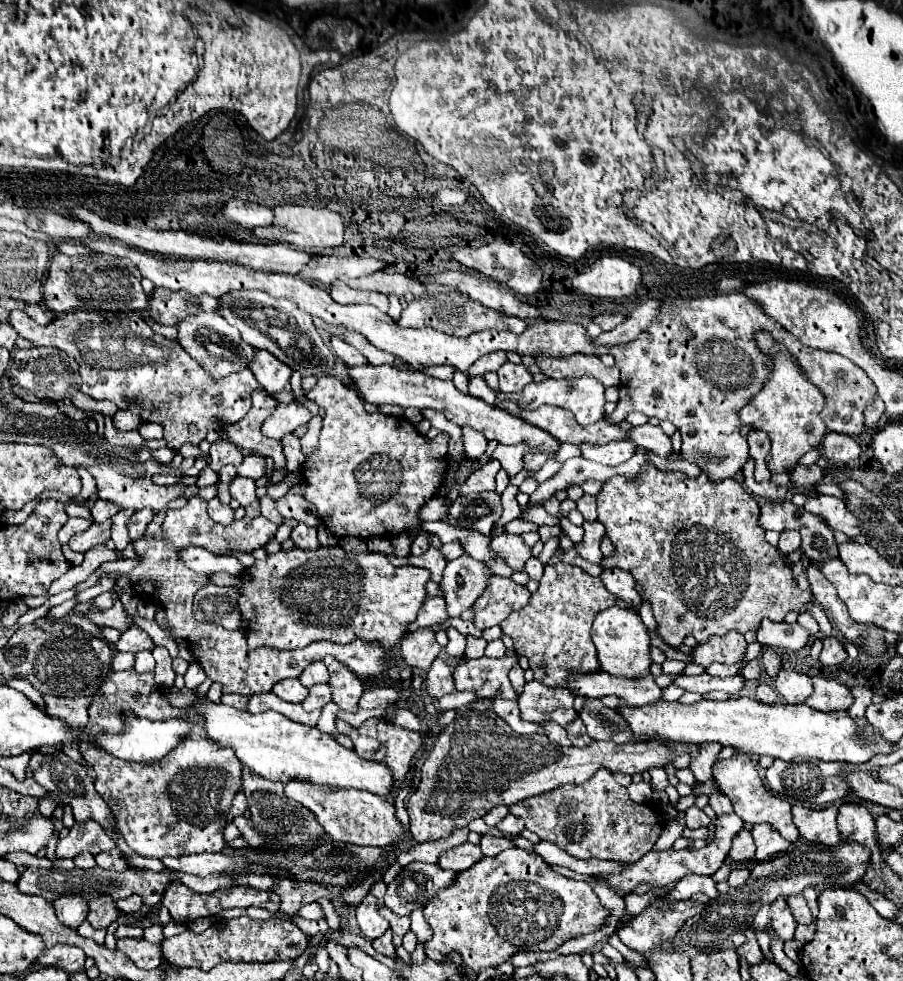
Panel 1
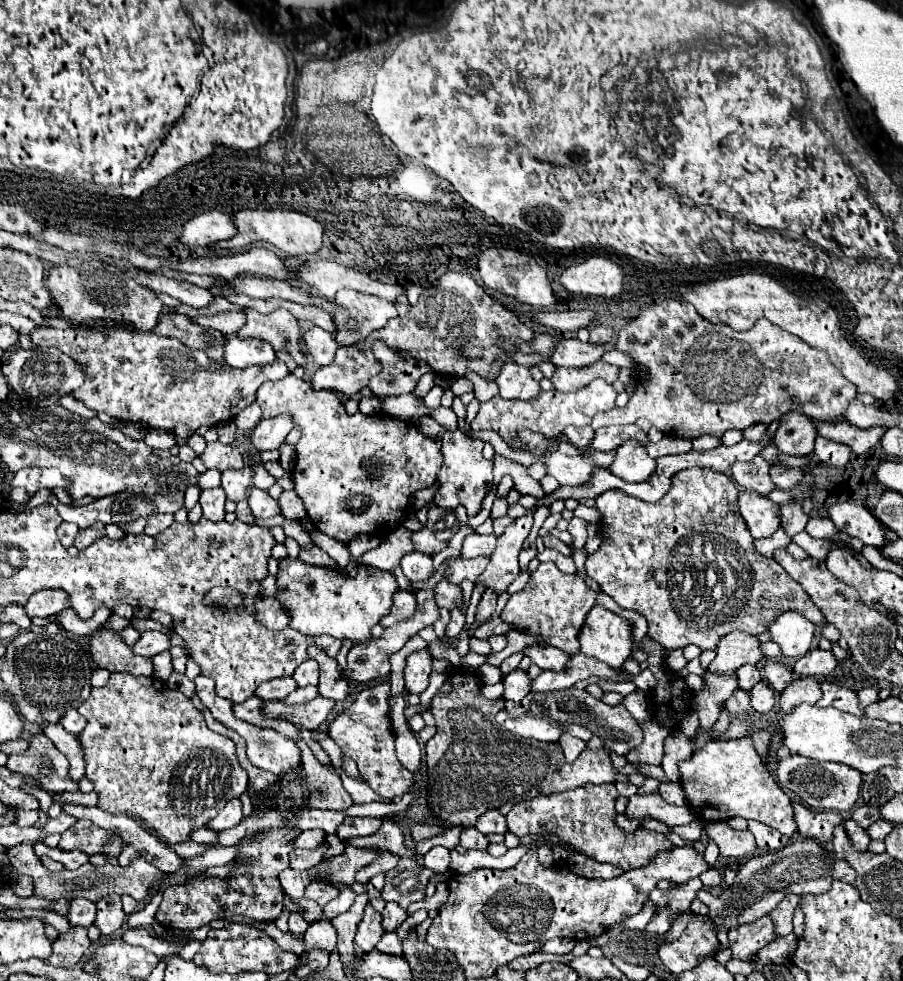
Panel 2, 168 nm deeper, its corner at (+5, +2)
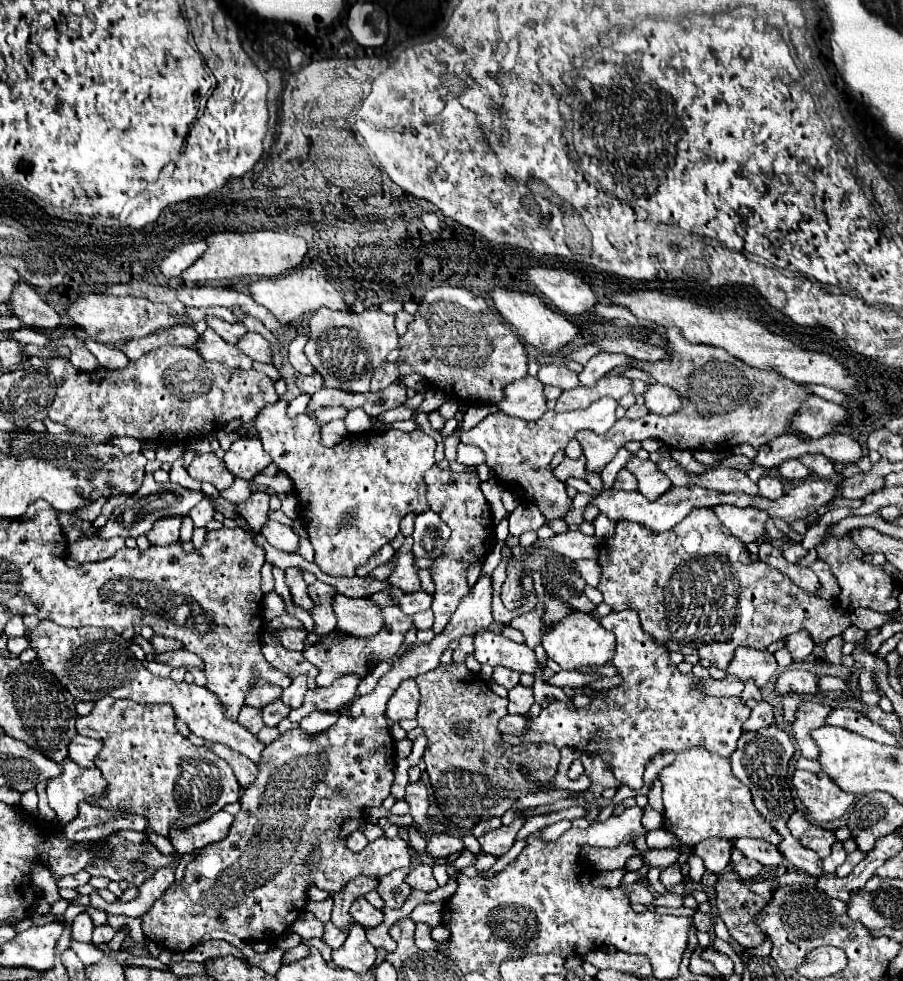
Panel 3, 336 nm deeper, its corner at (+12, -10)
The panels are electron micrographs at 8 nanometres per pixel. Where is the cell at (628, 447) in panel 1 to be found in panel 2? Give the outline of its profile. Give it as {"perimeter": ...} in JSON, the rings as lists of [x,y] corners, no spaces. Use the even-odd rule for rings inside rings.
{"perimeter":[[[627,440],[617,448],[617,458],[609,470],[627,482],[645,482],[653,476],[657,462],[635,440]]]}

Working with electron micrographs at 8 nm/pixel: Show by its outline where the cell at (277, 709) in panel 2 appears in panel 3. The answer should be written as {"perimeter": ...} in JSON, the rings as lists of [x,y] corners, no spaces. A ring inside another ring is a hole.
{"perimeter":[[[342,676],[330,688],[318,688],[318,692],[308,690],[304,704],[290,710],[288,720],[300,722],[312,712],[338,712],[348,700],[356,696],[356,688],[360,682],[362,680],[358,680],[358,676]]]}

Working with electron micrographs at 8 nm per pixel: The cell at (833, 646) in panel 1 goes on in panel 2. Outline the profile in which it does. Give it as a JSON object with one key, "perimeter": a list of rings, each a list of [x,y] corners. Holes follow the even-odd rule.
{"perimeter":[[[813,650],[813,652],[807,652],[803,658],[799,658],[795,664],[793,664],[793,672],[801,678],[809,676],[829,676],[833,672],[833,668],[837,666],[837,660],[833,656],[833,652],[827,652],[827,650]]]}

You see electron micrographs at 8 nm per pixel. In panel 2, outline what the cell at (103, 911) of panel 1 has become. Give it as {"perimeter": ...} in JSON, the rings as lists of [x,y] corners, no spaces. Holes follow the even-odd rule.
{"perimeter":[[[105,896],[97,902],[95,926],[103,934],[113,934],[125,922],[125,912],[121,908],[121,896]]]}

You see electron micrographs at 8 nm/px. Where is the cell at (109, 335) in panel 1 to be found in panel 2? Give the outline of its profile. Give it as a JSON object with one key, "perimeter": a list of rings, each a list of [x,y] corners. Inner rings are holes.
{"perimeter":[[[85,326],[79,330],[57,330],[57,328],[35,328],[31,332],[35,346],[47,348],[53,346],[73,358],[77,364],[85,366],[85,382],[81,388],[73,390],[71,396],[83,402],[93,412],[105,412],[123,422],[135,422],[143,428],[163,428],[175,432],[175,436],[189,438],[199,426],[217,426],[219,422],[233,420],[245,406],[255,400],[257,388],[267,380],[281,380],[289,374],[287,364],[275,360],[273,364],[253,366],[253,368],[213,368],[213,360],[207,358],[203,350],[191,350],[181,344],[177,338],[157,336],[153,332],[135,332],[131,328],[91,328]]]}

